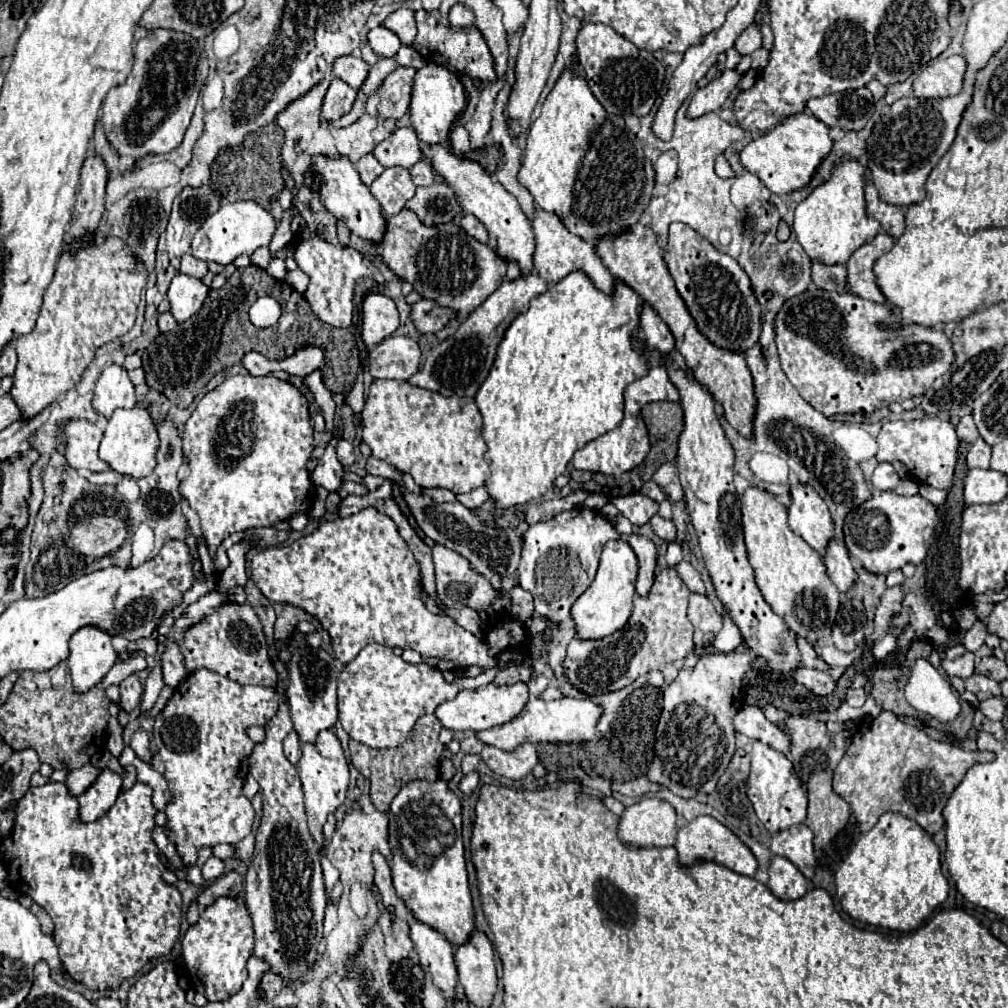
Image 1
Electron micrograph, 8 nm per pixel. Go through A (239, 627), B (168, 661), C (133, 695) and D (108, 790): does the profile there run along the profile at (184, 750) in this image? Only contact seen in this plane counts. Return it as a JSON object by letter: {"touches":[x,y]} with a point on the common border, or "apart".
{"A":{"touches":[232,679]},"B":{"touches":[181,681]},"C":"apart","D":"apart"}

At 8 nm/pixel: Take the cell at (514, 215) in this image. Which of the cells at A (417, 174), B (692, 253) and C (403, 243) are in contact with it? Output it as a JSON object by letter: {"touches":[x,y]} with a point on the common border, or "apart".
{"A":{"touches":[429,164]},"B":"apart","C":{"touches":[496,252]}}

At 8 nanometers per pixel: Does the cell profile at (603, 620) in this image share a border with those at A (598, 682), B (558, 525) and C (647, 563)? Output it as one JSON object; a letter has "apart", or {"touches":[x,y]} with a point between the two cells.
{"A":{"touches":[613,631]},"B":{"touches":[592,580]},"C":{"touches":[637,564]}}

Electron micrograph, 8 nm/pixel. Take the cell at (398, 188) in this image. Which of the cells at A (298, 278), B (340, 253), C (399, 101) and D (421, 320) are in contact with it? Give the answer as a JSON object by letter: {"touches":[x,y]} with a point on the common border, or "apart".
{"A":"apart","B":"apart","C":"apart","D":"apart"}

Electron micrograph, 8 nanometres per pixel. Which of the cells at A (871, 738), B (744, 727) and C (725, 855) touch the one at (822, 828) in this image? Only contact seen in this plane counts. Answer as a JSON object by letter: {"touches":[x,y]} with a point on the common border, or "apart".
{"A":{"touches":[833,777]},"B":{"touches":[778,727]},"C":"apart"}

